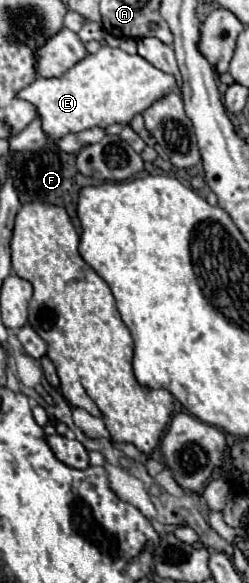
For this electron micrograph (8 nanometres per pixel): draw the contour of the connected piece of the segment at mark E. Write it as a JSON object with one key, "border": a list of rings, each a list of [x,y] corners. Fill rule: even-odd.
{"border":[[[105,45],[95,55],[87,55],[83,61],[71,67],[63,77],[53,77],[53,79],[39,77],[35,83],[21,89],[19,97],[37,107],[37,113],[43,121],[43,129],[47,131],[47,135],[59,139],[67,133],[79,133],[91,127],[109,127],[111,123],[129,123],[137,113],[143,113],[155,101],[169,95],[175,87],[177,87],[177,81],[173,75],[153,67],[141,55],[127,55],[121,49],[111,49]]]}

